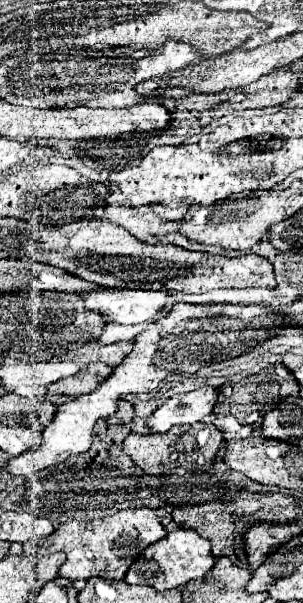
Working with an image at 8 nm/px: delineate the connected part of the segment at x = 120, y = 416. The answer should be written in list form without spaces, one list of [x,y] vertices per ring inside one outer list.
[[[120,399],[118,401],[118,405],[120,405],[120,407],[117,410],[117,412],[113,416],[110,416],[107,419],[109,425],[120,424],[120,423],[128,424],[132,421],[134,413],[133,405],[129,401],[124,399]]]

